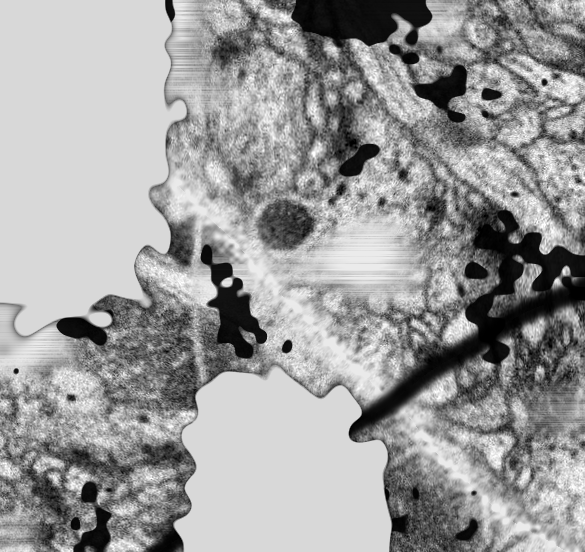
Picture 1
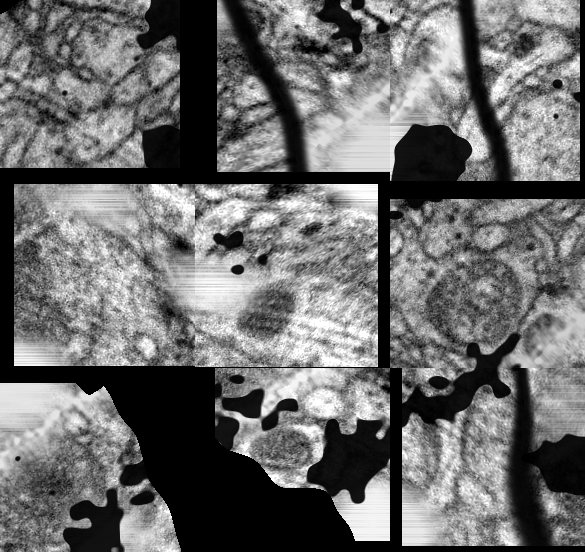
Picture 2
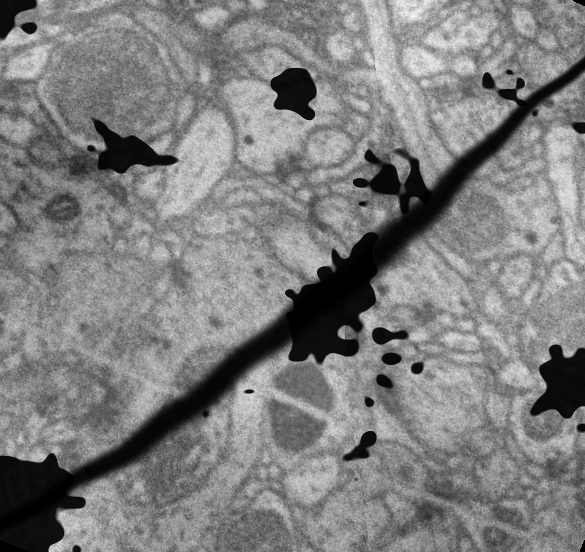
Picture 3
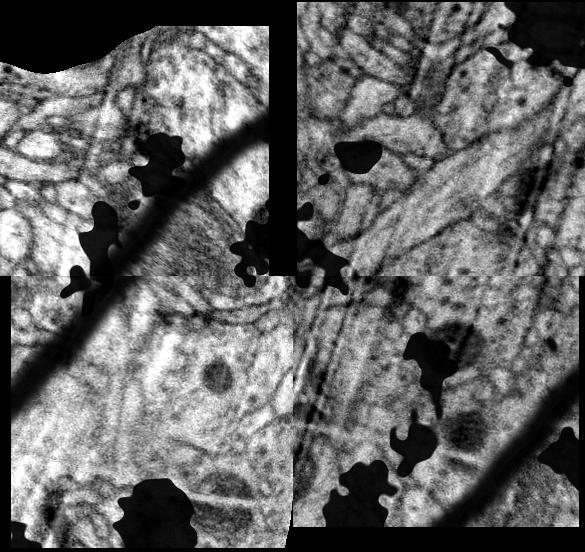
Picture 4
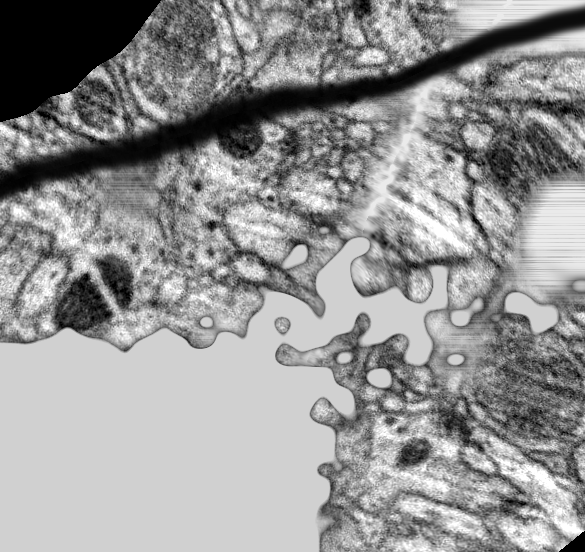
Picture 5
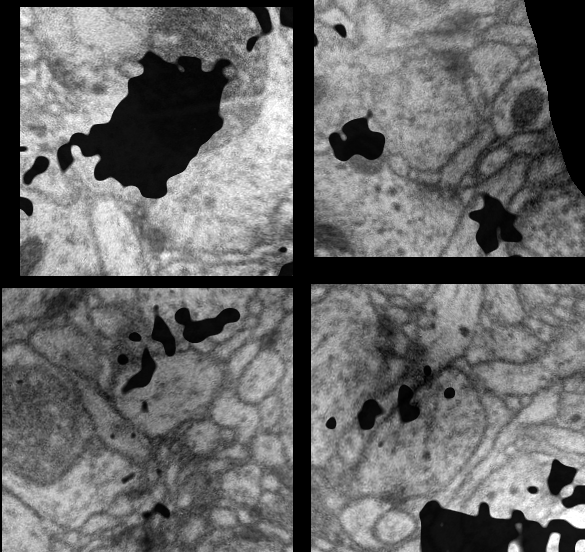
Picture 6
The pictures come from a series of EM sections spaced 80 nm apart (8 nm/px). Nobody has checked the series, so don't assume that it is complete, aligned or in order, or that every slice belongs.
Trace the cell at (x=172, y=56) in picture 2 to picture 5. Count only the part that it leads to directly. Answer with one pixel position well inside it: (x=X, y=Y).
(x=474, y=67)

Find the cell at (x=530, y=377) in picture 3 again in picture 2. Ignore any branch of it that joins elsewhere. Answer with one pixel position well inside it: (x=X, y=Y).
(x=323, y=403)

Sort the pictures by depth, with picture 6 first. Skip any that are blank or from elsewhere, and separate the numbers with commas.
6, 4, 1, 3, 5, 2

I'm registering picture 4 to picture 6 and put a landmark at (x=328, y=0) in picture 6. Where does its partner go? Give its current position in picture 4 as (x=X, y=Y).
(x=412, y=500)

